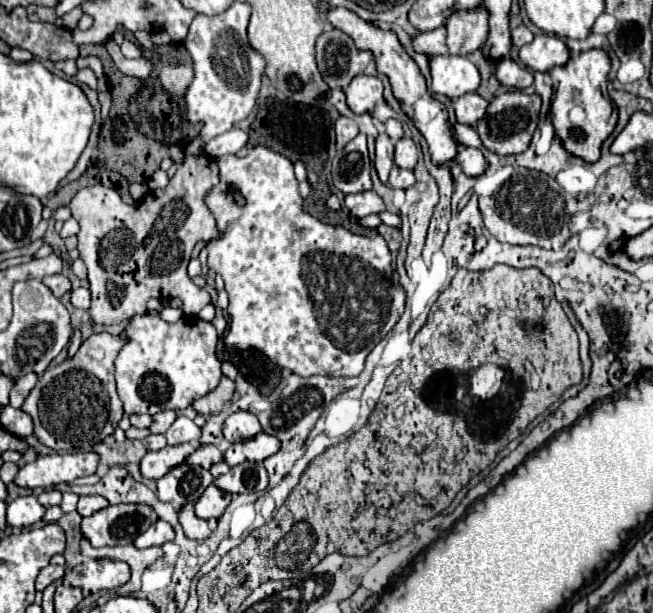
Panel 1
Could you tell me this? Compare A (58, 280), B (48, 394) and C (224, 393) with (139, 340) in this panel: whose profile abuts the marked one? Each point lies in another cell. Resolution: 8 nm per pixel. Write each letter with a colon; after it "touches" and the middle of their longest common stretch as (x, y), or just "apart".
A: apart
B: touches (114, 372)
C: touches (207, 392)

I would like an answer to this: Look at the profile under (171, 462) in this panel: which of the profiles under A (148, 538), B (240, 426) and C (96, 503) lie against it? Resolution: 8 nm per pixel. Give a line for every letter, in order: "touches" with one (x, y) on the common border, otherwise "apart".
A: apart
B: apart
C: apart

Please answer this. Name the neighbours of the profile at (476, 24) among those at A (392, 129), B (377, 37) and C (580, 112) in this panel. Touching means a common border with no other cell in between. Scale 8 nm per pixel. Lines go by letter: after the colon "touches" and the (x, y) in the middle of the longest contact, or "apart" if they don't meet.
A: apart
B: apart
C: apart

